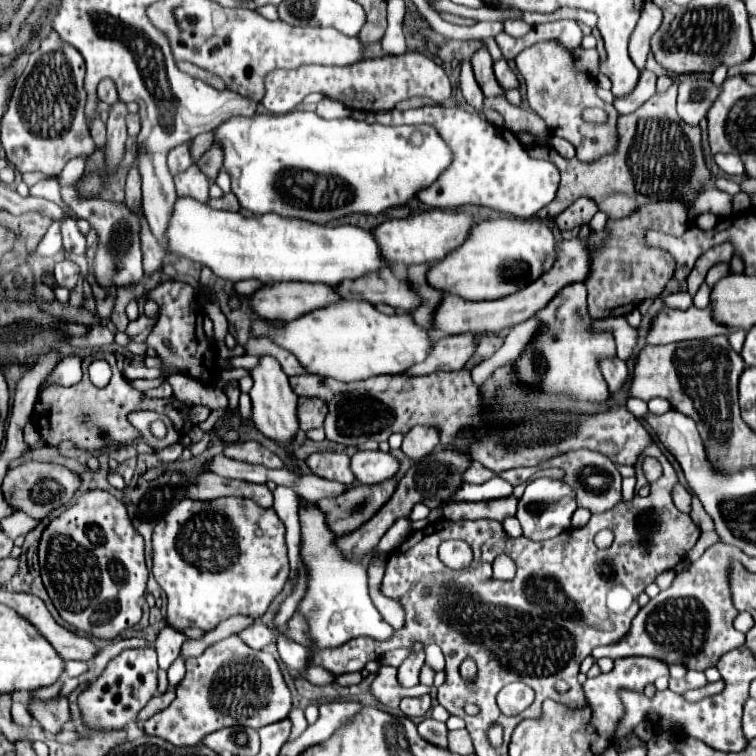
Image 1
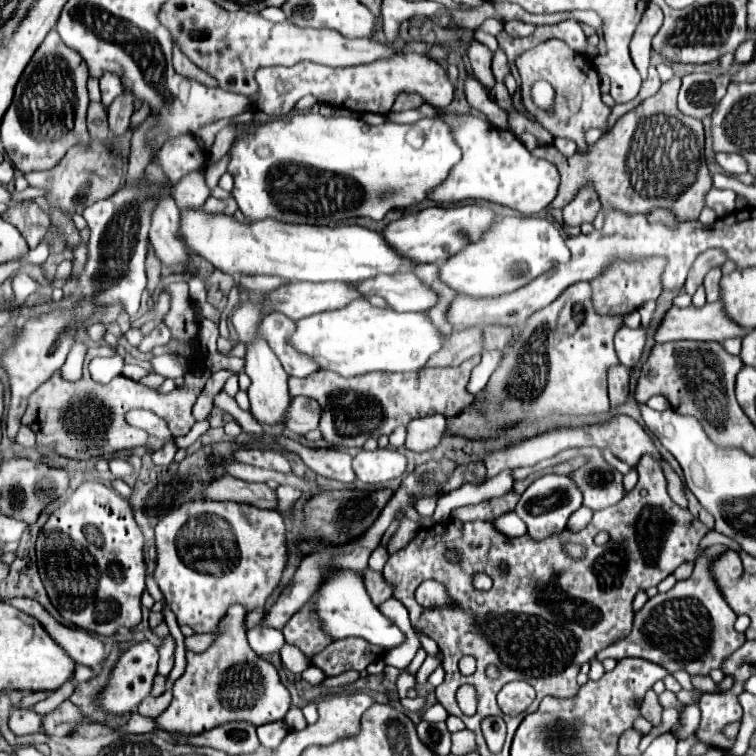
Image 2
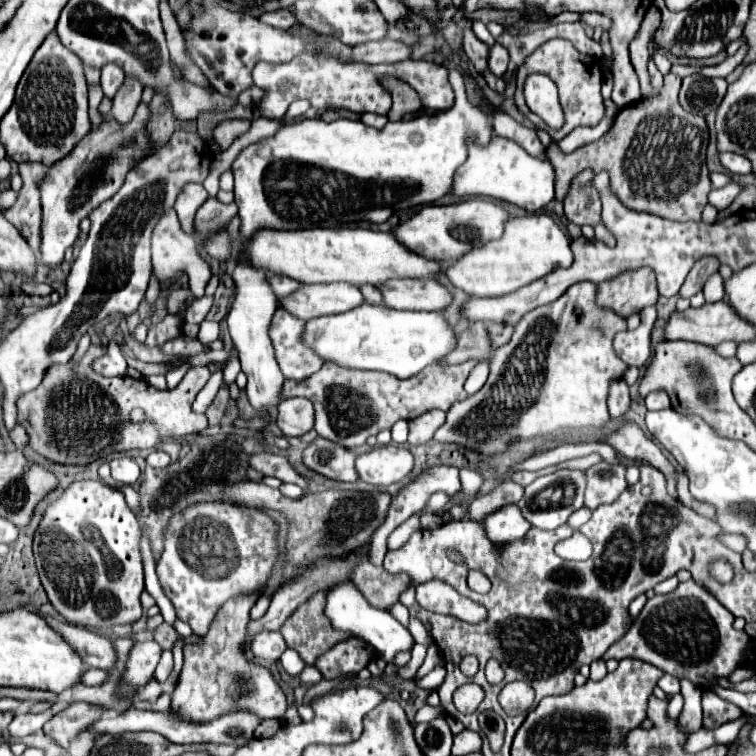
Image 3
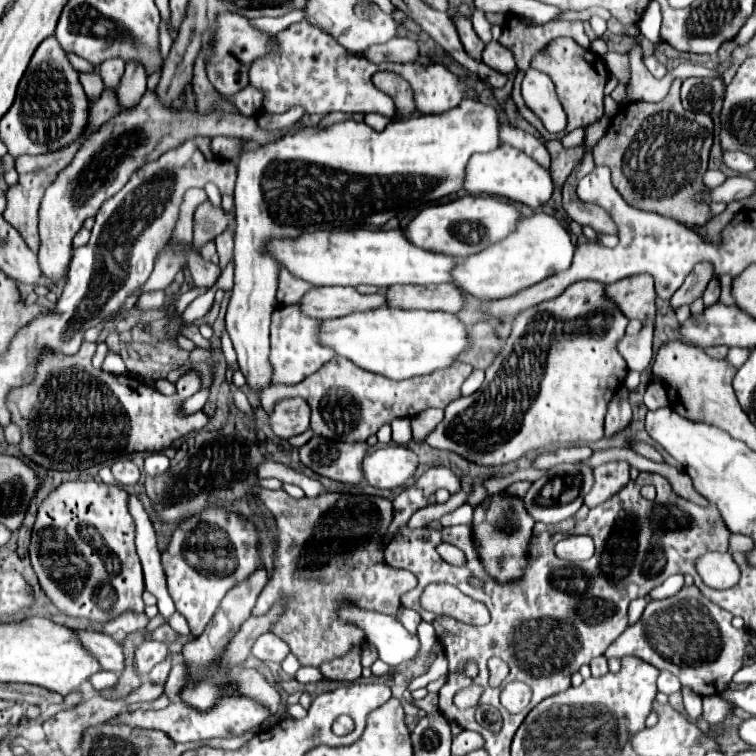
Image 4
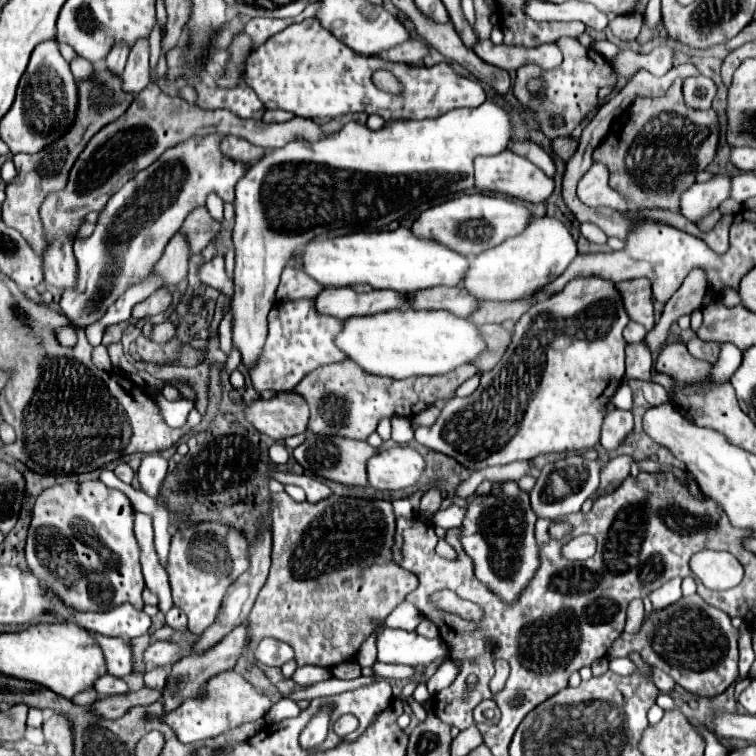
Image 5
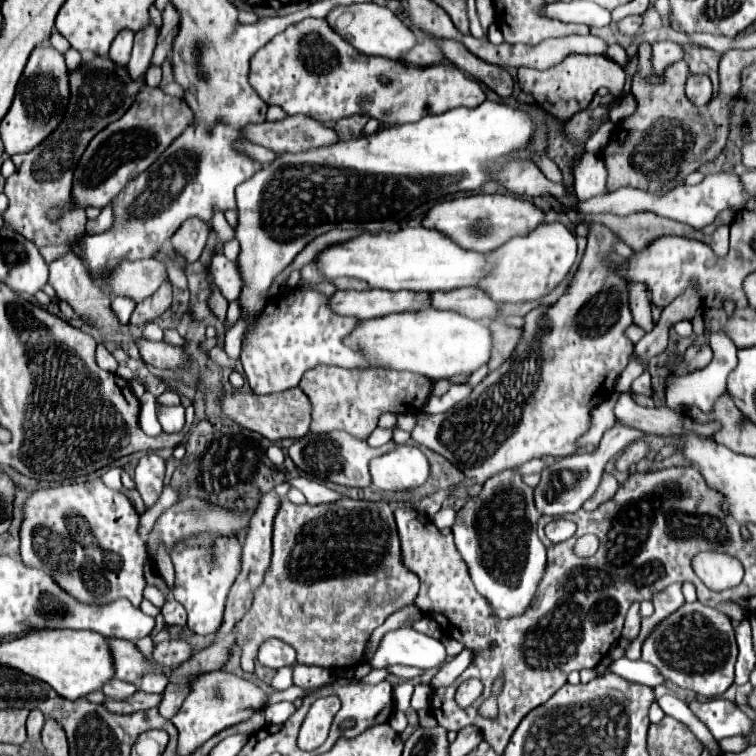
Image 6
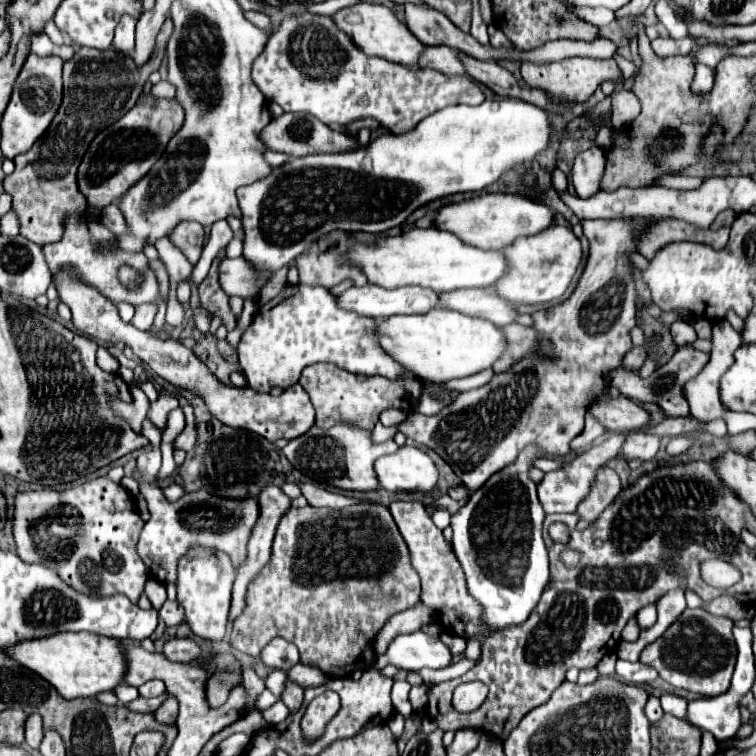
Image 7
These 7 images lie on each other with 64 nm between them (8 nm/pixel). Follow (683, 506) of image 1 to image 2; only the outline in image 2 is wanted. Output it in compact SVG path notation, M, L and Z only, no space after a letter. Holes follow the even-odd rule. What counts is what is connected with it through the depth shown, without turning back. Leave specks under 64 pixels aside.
M660 454L660 466L662 466L664 476L666 476L666 480L668 480L668 494L670 494L670 498L672 498L678 506L684 506L684 508L686 508L686 496L684 496L684 492L682 492L682 480L680 480L680 476L674 472L674 468L662 458L662 454Z

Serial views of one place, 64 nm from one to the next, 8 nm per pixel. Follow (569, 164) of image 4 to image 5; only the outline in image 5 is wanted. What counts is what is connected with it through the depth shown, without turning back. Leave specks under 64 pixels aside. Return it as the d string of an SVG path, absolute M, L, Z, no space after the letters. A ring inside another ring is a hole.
M564 136L564 138L556 138L556 140L552 142L552 148L554 148L558 154L562 154L564 158L568 158L570 154L574 154L576 142L570 140L570 136Z

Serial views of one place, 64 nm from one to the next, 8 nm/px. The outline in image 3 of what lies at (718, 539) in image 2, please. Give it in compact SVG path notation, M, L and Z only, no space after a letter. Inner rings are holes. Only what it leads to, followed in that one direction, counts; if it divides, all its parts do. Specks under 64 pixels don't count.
M724 534L722 544L726 544L734 552L744 552L748 546L748 540L742 534Z

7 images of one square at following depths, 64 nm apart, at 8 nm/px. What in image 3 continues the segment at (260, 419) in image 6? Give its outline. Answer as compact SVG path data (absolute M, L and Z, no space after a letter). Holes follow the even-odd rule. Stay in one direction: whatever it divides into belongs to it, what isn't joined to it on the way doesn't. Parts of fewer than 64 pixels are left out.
M290 398L282 400L278 408L276 426L282 430L286 438L302 436L314 426L314 408L306 398Z

